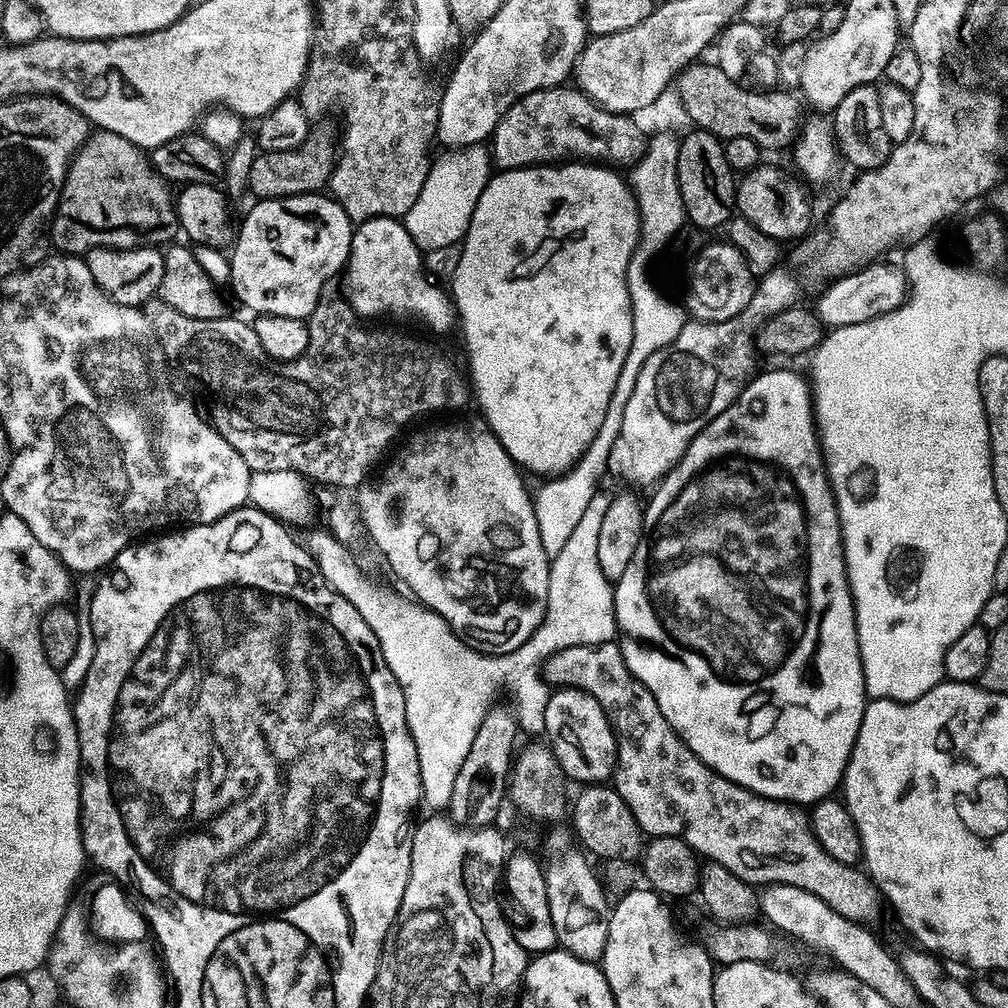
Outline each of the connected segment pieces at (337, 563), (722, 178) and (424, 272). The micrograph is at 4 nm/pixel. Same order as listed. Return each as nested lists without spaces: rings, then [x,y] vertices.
[[[597,490],[594,498],[590,498],[577,528],[566,541],[566,546],[562,546],[562,550],[558,550],[558,554],[551,557],[548,570],[550,574],[548,605],[538,630],[527,633],[517,648],[499,654],[485,654],[469,646],[452,631],[451,626],[437,612],[425,608],[415,599],[407,595],[394,596],[380,588],[375,588],[368,581],[363,570],[351,560],[353,549],[323,527],[321,529],[313,527],[308,530],[313,532],[302,536],[304,549],[316,559],[316,570],[320,574],[321,581],[338,594],[342,594],[342,598],[346,598],[346,602],[350,602],[350,606],[354,606],[354,610],[358,610],[358,614],[366,618],[366,626],[370,626],[370,630],[374,630],[374,638],[378,638],[380,649],[386,658],[386,666],[390,666],[394,678],[404,687],[406,722],[414,738],[414,746],[418,750],[422,800],[425,805],[428,803],[432,810],[447,809],[450,798],[454,794],[454,778],[458,778],[458,770],[462,770],[462,762],[466,762],[466,754],[470,754],[474,734],[482,718],[486,718],[488,709],[497,703],[499,696],[496,695],[499,694],[503,684],[509,684],[513,694],[520,696],[519,731],[529,732],[528,736],[532,738],[539,737],[546,726],[546,706],[550,695],[550,685],[542,675],[542,665],[556,652],[566,650],[570,646],[606,644],[617,639],[614,584],[606,578],[606,574],[602,574],[602,566],[598,566],[598,534],[602,530],[606,510],[610,510],[611,501],[612,496],[604,493],[604,490]]]
[[[692,130],[688,137],[683,137],[678,154],[678,186],[689,225],[723,229],[732,219],[737,211],[738,180],[726,162],[724,146],[719,136],[703,130]]]
[[[379,216],[355,225],[348,262],[342,269],[343,299],[361,318],[409,316],[421,320],[432,332],[448,332],[458,324],[456,305],[449,293],[439,288],[426,267],[425,253],[410,238],[399,219]]]

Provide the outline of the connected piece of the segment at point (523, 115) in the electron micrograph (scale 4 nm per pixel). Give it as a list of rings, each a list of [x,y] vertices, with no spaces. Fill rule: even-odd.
[[[557,86],[531,92],[518,102],[514,102],[510,110],[506,110],[506,114],[500,119],[490,137],[490,160],[497,169],[548,166],[565,158],[581,158],[586,162],[613,162],[621,166],[620,164],[628,163],[631,165],[643,156],[646,132],[632,121],[635,119],[631,115],[623,112],[607,112],[595,104],[589,96],[584,95],[579,87],[568,87]]]

